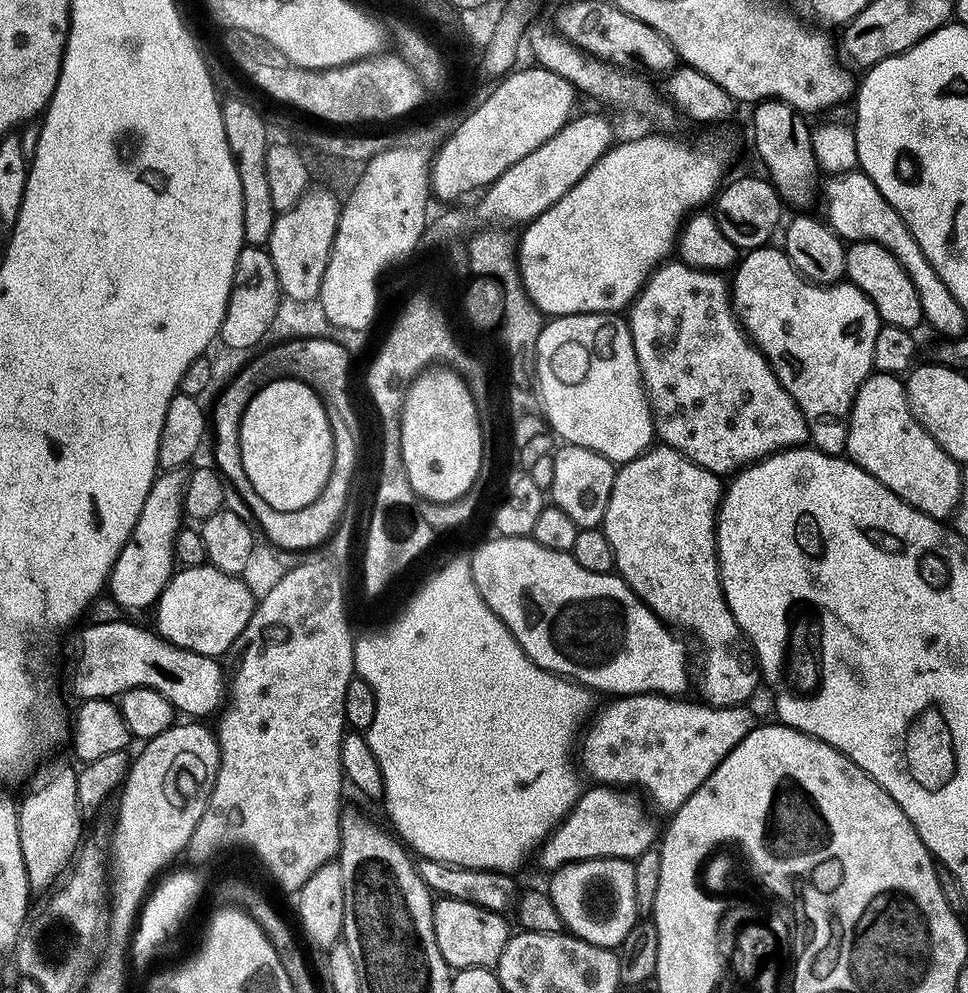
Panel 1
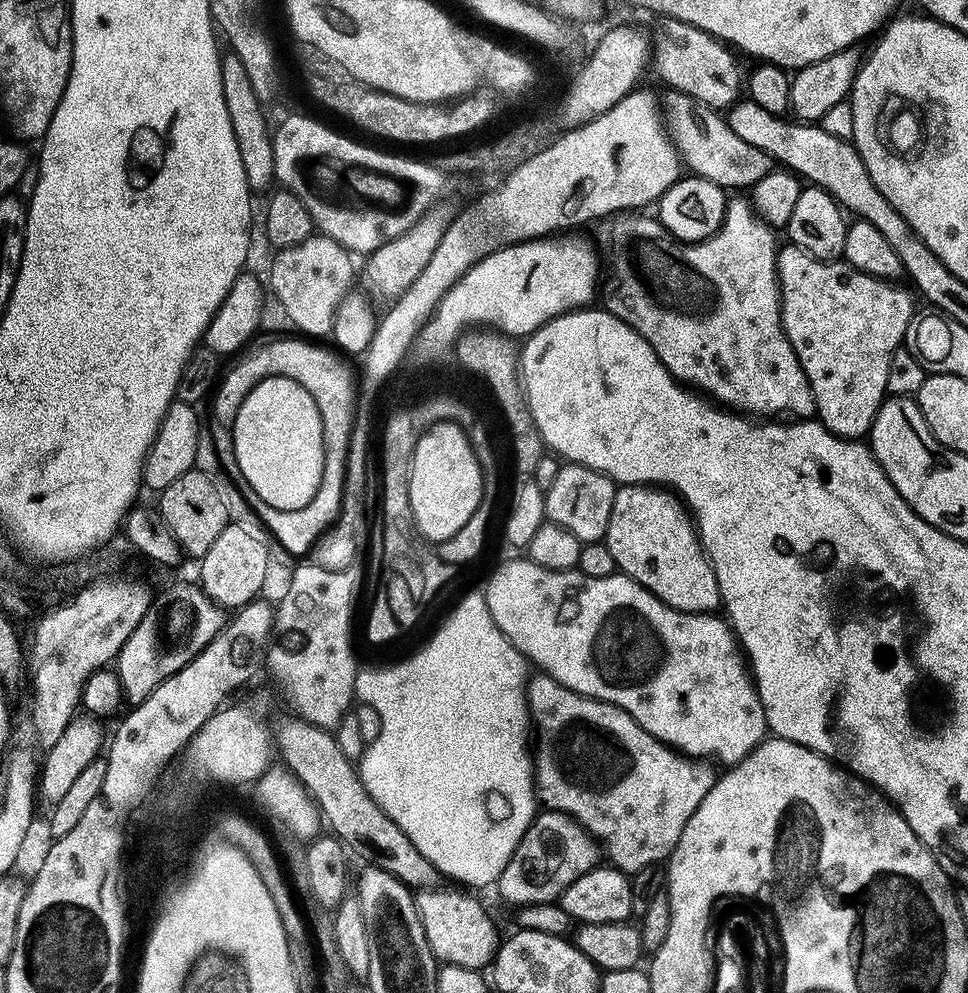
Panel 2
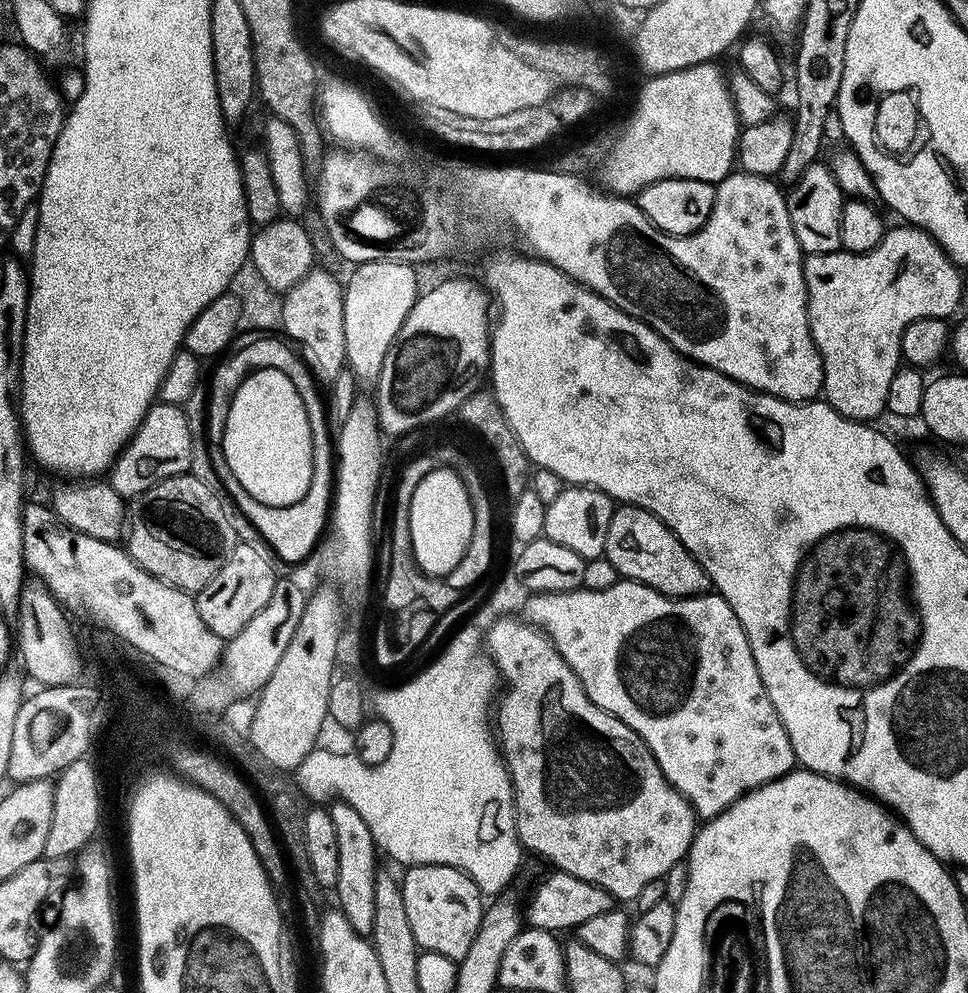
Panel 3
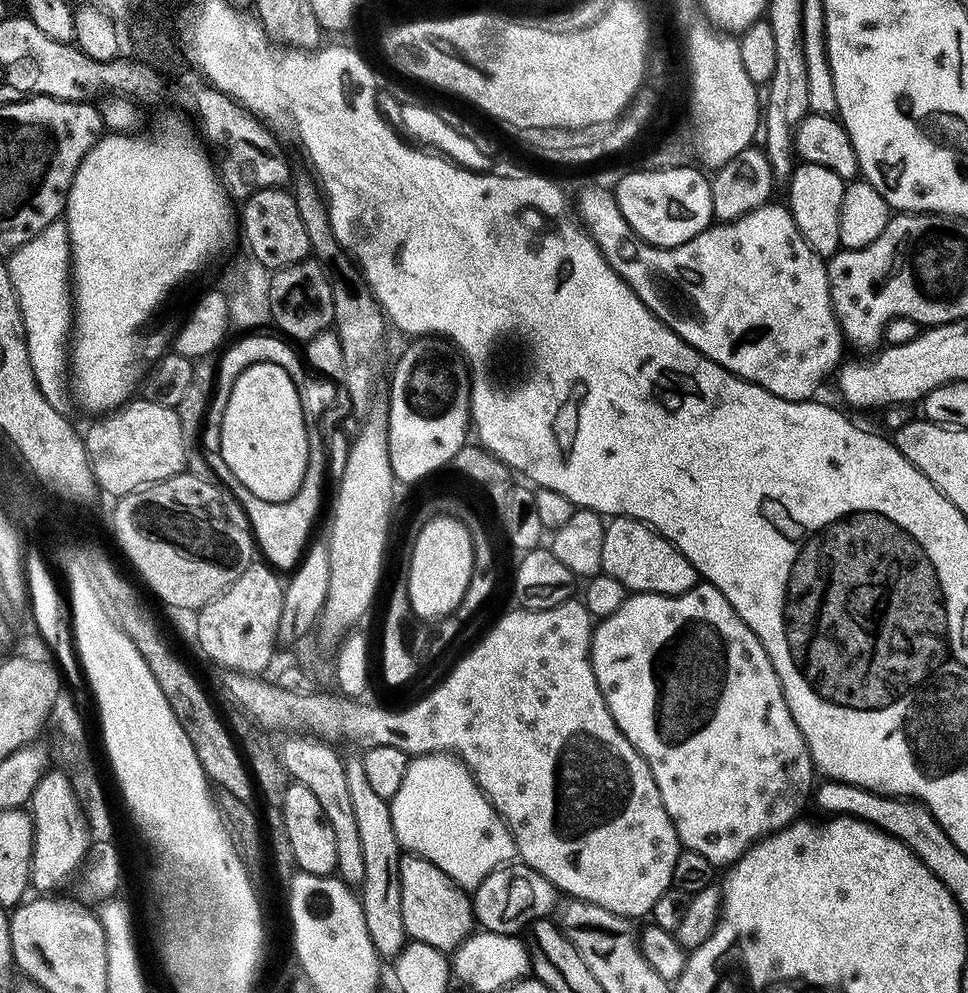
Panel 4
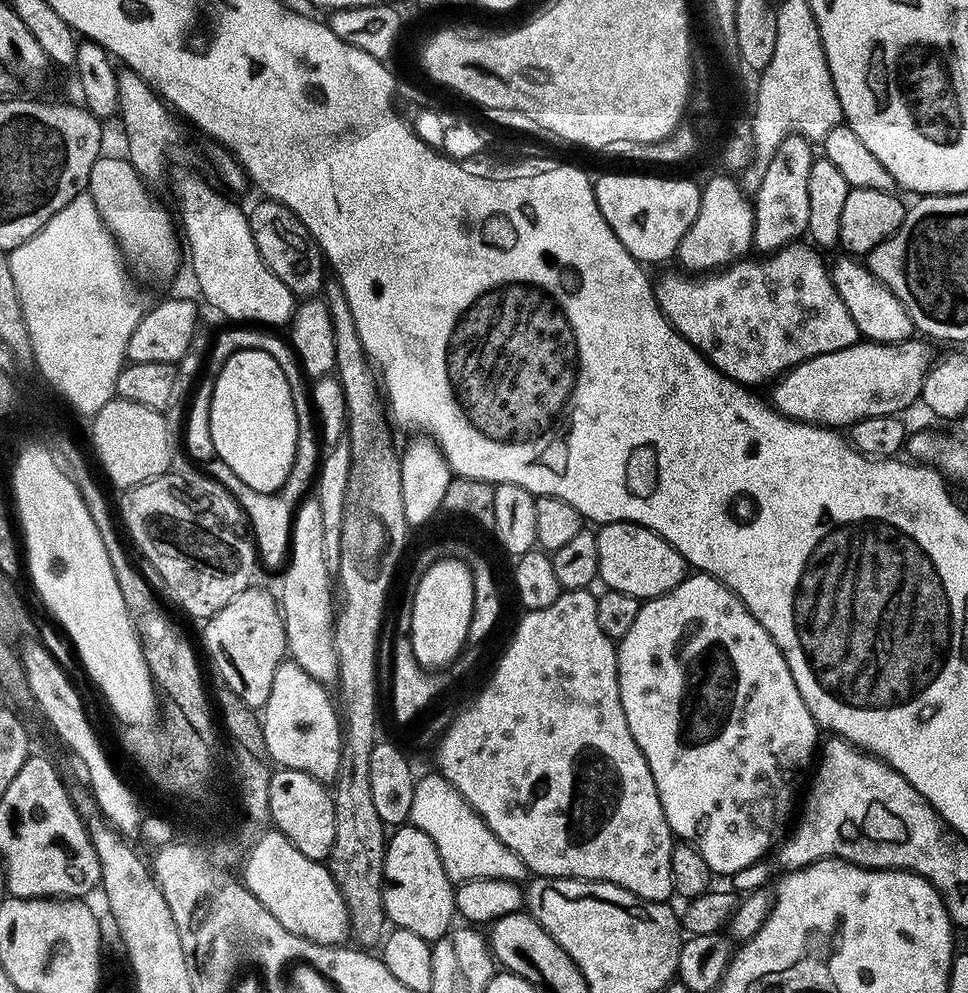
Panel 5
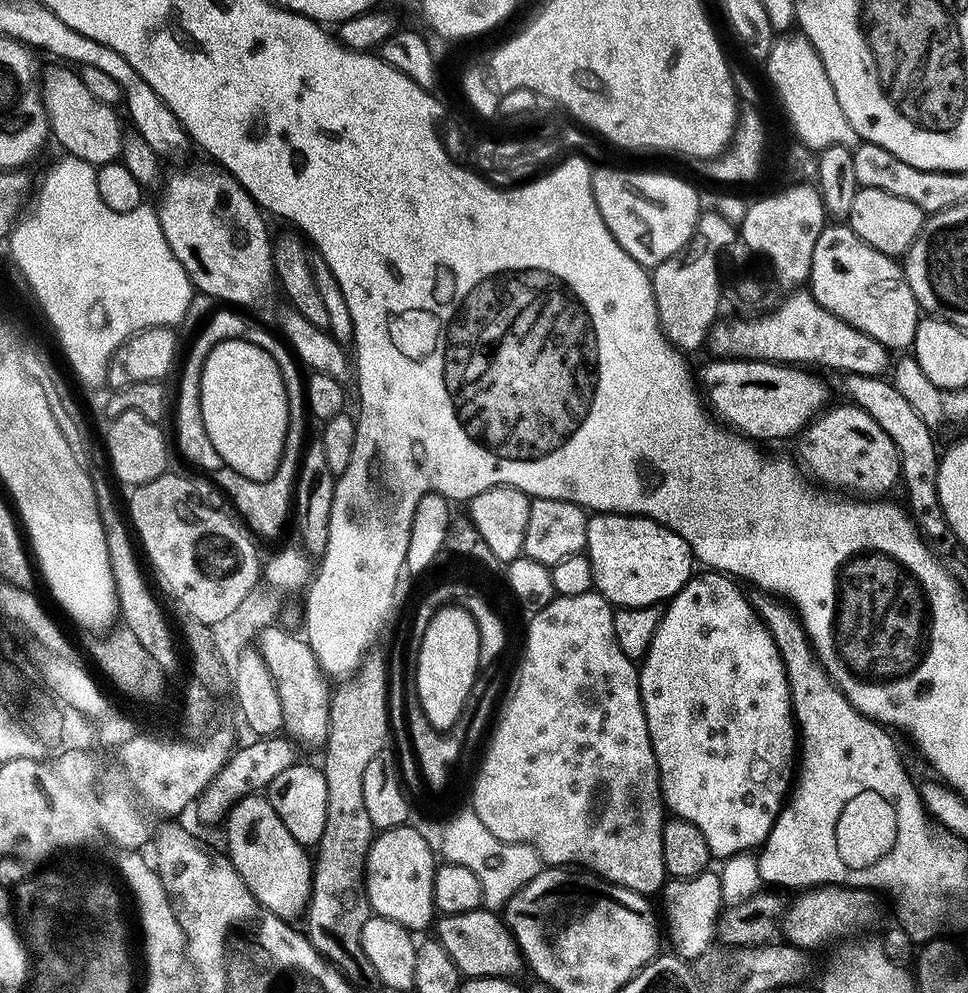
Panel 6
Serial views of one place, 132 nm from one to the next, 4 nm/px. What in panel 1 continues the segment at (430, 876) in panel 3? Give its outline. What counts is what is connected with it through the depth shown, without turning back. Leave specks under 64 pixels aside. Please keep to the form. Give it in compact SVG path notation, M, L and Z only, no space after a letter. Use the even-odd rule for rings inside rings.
M437 899L432 910L434 938L449 968L492 968L498 962L510 935L508 924L503 919L505 917L501 913L492 912L469 900Z

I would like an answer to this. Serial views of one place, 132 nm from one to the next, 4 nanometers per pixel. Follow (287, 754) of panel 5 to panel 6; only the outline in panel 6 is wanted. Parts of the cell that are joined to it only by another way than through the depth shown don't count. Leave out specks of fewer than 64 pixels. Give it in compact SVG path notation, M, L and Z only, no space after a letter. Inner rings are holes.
M277 626L263 628L258 633L258 651L266 662L276 683L278 698L282 702L283 731L297 745L319 749L328 738L328 706L330 688L320 670L320 663L314 658L307 639L291 636Z

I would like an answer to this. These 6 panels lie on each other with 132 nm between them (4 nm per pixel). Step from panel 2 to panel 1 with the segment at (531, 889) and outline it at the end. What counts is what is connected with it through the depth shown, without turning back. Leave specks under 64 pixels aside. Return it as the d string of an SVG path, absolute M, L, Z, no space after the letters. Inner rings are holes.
M592 786L576 801L572 811L556 825L548 839L543 841L540 864L547 870L555 870L561 864L573 860L597 860L607 856L637 858L653 844L658 836L658 828L652 825L650 817L644 813L640 800L631 796L631 791L616 786Z

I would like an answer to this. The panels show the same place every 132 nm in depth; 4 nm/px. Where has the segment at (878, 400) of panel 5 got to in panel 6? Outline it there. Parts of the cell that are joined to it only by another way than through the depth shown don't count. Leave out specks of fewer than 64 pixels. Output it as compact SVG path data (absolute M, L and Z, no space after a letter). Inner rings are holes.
M712 358L709 361L709 364L698 372L698 384L706 397L707 407L714 413L717 421L723 422L732 431L740 433L753 442L784 440L787 436L799 437L800 433L825 411L829 403L828 388L815 376L817 375L815 371L771 360Z

